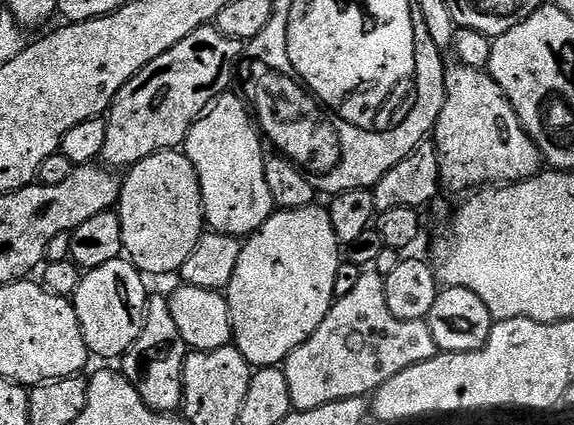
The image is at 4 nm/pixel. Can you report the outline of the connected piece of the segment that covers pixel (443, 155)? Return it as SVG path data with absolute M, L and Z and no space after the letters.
M454 62L445 72L445 104L431 132L441 166L441 182L453 191L486 185L520 183L542 170L543 160L533 138L519 121L511 101L488 70Z

